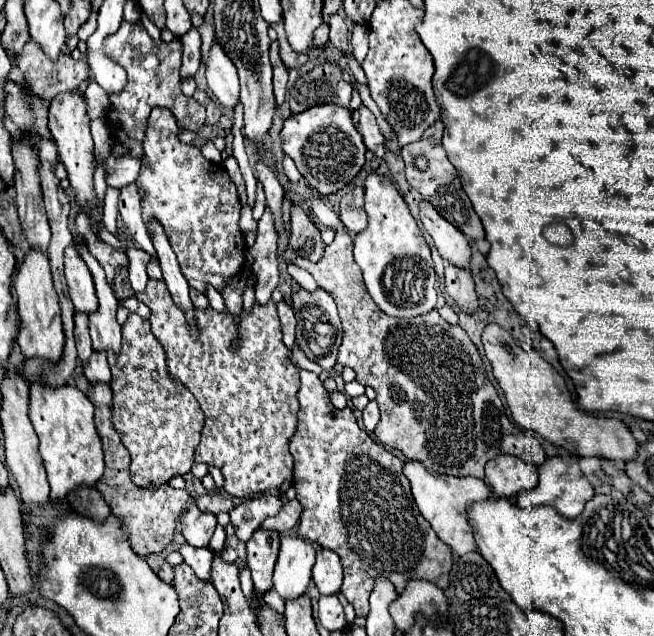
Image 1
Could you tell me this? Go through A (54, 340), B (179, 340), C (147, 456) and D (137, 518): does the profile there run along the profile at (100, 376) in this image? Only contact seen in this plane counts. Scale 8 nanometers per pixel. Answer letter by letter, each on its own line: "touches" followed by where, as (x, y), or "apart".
A: apart
B: apart
C: touches (109, 368)
D: touches (100, 383)

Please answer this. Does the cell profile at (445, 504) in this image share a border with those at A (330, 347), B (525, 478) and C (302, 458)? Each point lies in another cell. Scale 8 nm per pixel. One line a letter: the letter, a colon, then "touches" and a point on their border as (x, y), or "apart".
A: apart
B: touches (489, 487)
C: touches (421, 512)

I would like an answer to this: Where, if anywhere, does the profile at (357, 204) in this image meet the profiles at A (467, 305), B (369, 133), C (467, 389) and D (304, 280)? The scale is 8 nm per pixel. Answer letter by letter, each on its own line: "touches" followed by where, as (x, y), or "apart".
A: apart
B: apart
C: touches (347, 230)
D: apart

